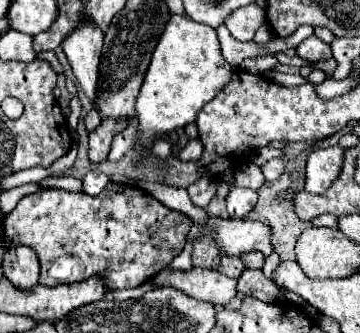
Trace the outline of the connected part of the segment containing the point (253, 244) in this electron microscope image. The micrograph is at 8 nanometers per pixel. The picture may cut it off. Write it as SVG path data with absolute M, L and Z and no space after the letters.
M207 220L203 226L193 222L187 240L201 236L205 226L217 226L217 242L223 254L241 256L247 250L261 250L265 256L269 256L275 252L269 238L269 226L259 220Z

